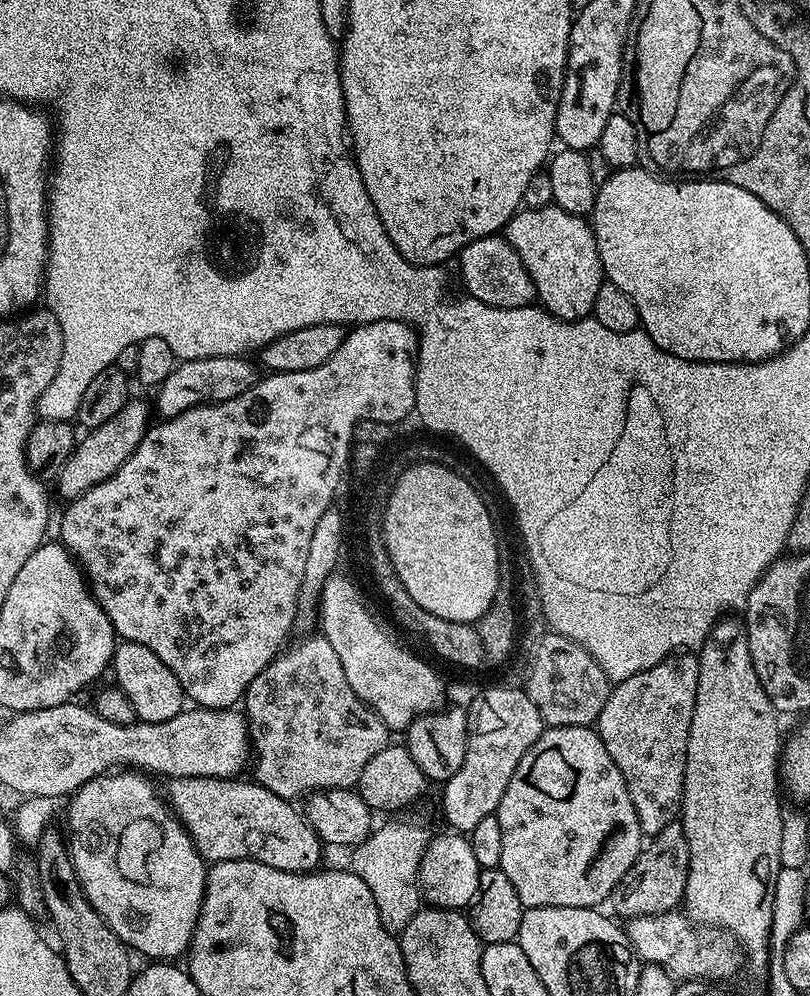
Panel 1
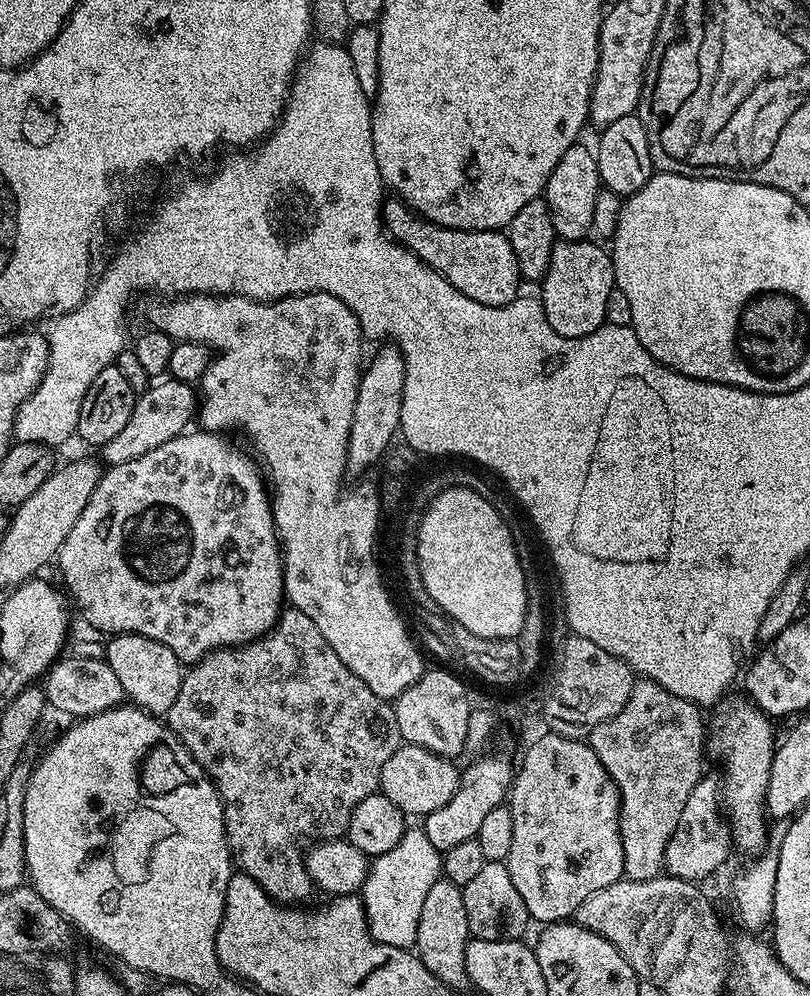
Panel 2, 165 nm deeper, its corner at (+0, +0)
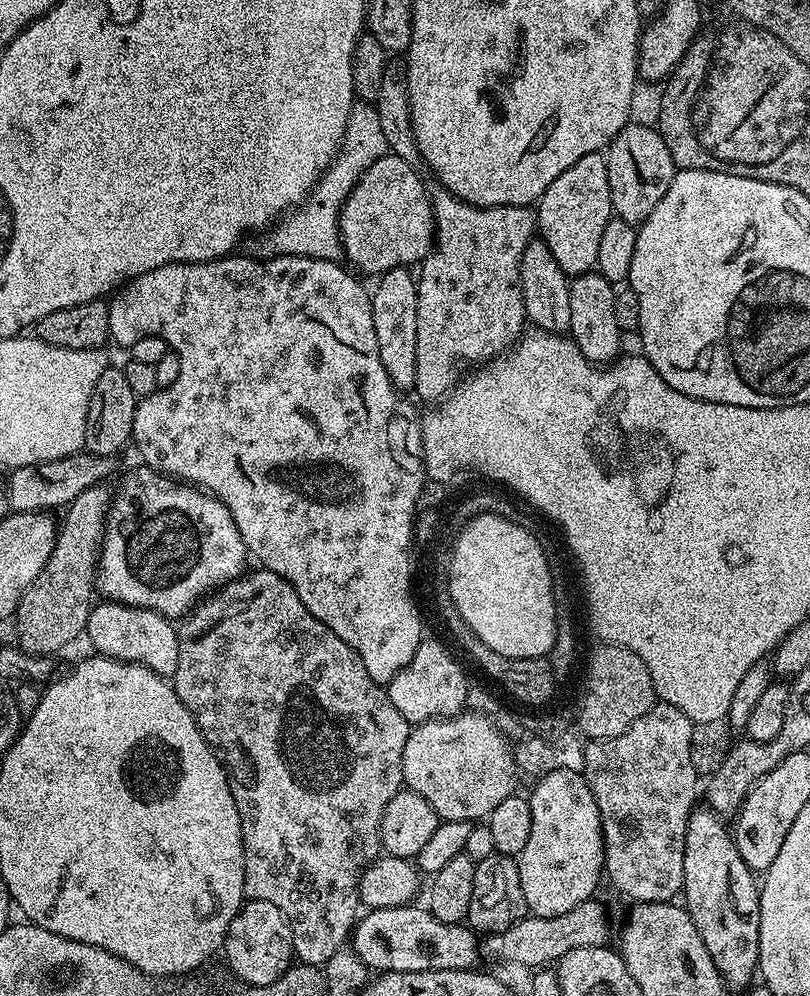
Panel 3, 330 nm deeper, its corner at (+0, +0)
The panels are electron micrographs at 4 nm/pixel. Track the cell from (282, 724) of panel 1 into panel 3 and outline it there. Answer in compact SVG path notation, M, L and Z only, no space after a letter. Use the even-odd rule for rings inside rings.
M260 566L257 569L257 572L245 571L236 580L220 585L188 613L178 628L178 666L170 678L170 683L182 706L190 710L204 741L211 746L228 775L230 794L234 794L242 826L245 897L248 900L270 902L276 906L285 916L285 921L292 931L295 959L301 964L323 966L349 943L357 923L356 908L361 907L360 873L381 855L380 819L390 798L394 798L402 790L402 750L406 750L410 725L406 718L402 718L402 714L398 714L394 702L390 702L387 687L374 682L374 678L366 674L366 666L362 666L362 658L358 658L356 651L346 642L342 642L342 638L338 638L334 630L318 622L318 618L314 618L310 610L306 610L294 586L290 586L290 582L286 582L269 568Z

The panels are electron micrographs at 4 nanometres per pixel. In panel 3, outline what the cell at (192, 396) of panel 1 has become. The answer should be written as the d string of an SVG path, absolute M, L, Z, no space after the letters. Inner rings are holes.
M81 450L66 458L13 467L12 477L6 480L9 509L12 512L48 512L52 508L63 510L74 502L78 494L82 494L82 490L107 481L107 476L112 472L112 463L113 457Z

